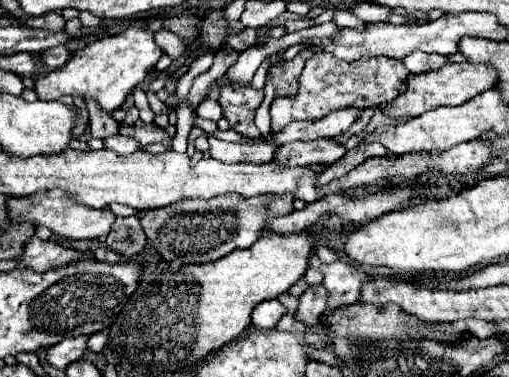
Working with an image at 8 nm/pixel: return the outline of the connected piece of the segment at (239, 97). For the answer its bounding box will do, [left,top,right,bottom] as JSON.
[219,85,263,137]

